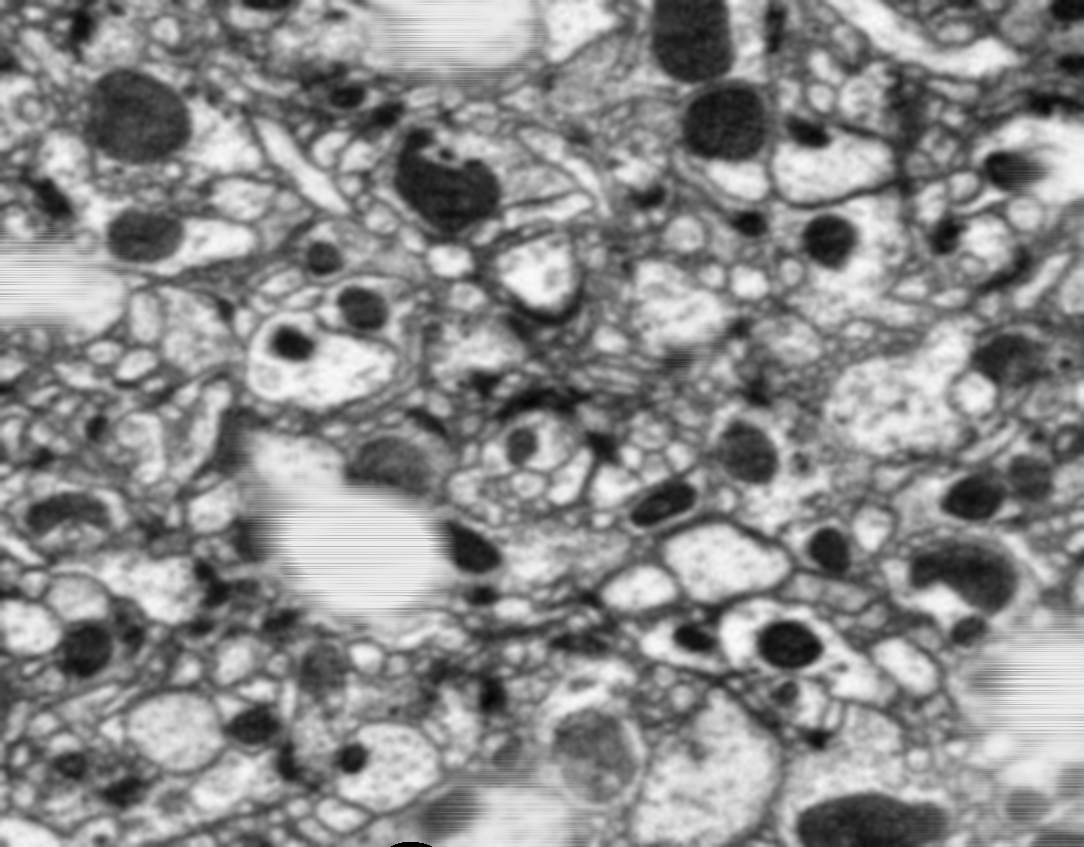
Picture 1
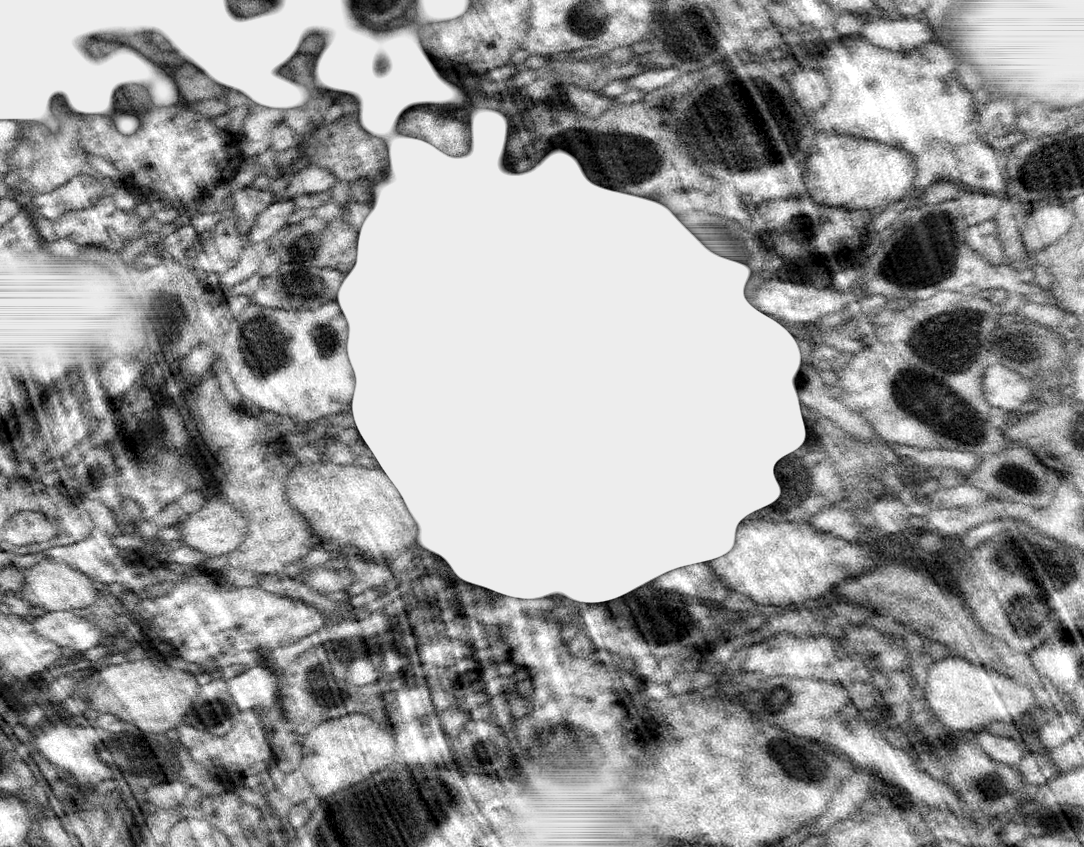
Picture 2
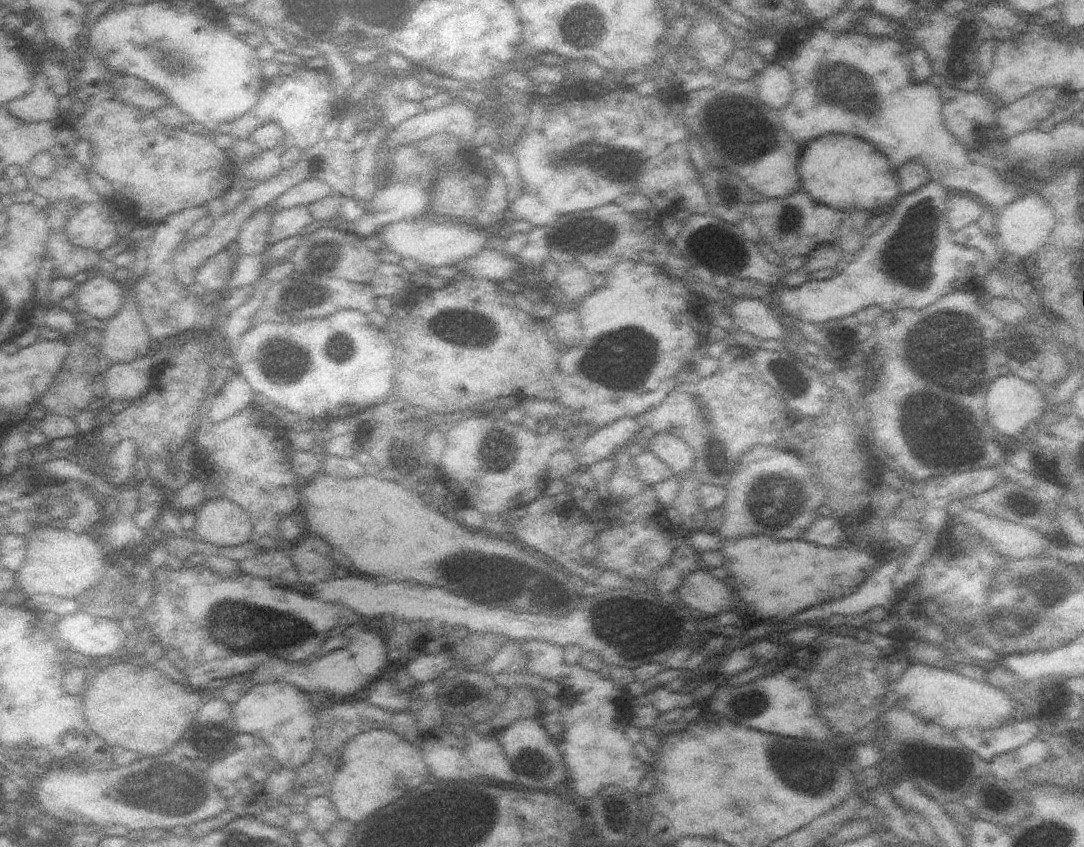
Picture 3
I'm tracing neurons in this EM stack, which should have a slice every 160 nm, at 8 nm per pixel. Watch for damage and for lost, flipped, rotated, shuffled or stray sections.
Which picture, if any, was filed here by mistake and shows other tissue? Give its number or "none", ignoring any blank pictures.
none

